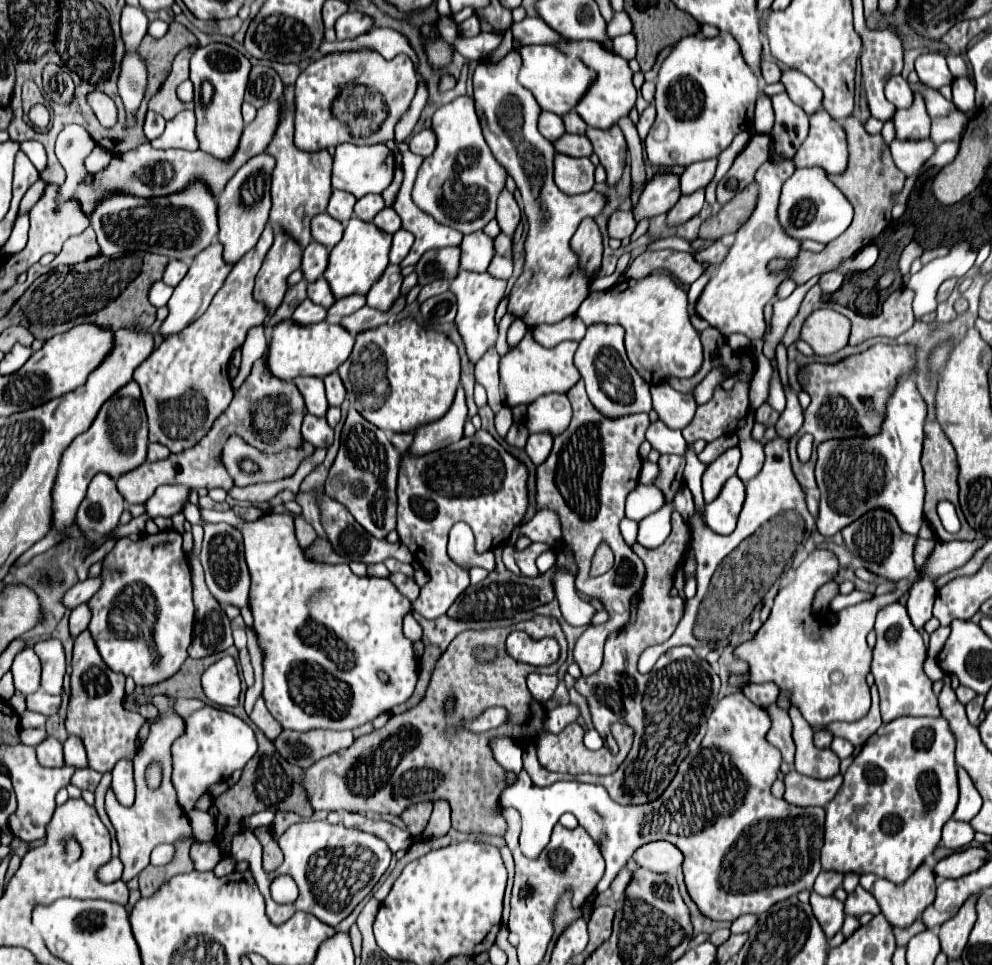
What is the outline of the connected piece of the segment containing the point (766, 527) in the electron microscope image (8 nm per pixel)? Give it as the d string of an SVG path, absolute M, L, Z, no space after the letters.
M774 438L764 446L764 452L766 452L764 468L760 470L758 476L746 482L746 502L738 518L738 526L732 534L728 536L714 534L700 520L698 514L690 518L692 546L698 562L696 570L698 592L692 600L686 602L686 614L680 620L676 632L664 644L648 648L640 656L638 662L640 673L651 672L658 658L674 646L688 644L692 648L700 648L712 640L728 636L732 628L740 628L742 622L752 614L752 610L762 602L764 594L780 576L780 572L786 566L790 566L794 552L812 532L814 518L806 508L806 490L800 486L800 482L792 472L788 440Z

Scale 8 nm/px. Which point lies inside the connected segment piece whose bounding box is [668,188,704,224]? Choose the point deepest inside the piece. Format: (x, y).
(687, 206)

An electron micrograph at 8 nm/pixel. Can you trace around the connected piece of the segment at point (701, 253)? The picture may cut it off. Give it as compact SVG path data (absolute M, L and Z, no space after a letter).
M720 240L712 242L708 248L704 250L698 250L694 254L694 258L700 262L700 264L710 264L710 266L720 266L720 262L726 258L728 254L728 246L722 244Z

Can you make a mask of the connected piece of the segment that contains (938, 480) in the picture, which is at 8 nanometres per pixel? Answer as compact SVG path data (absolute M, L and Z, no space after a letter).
M926 422L924 426L924 452L922 452L922 468L924 468L924 484L926 484L926 504L924 510L928 510L926 520L936 528L936 538L940 542L950 542L950 540L972 540L974 534L970 534L966 528L962 528L960 534L948 534L942 524L936 524L936 504L940 500L950 500L958 508L958 462L956 462L956 452L954 446L950 444L948 436L936 422Z

